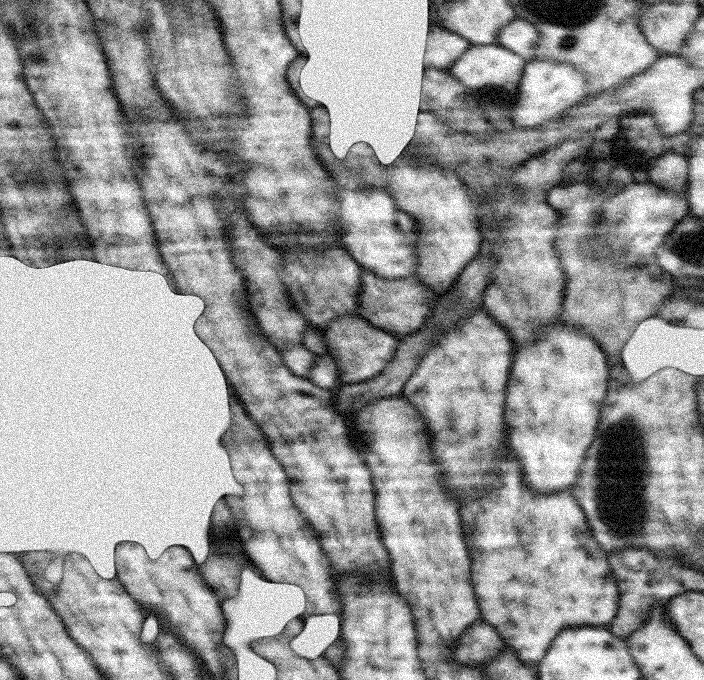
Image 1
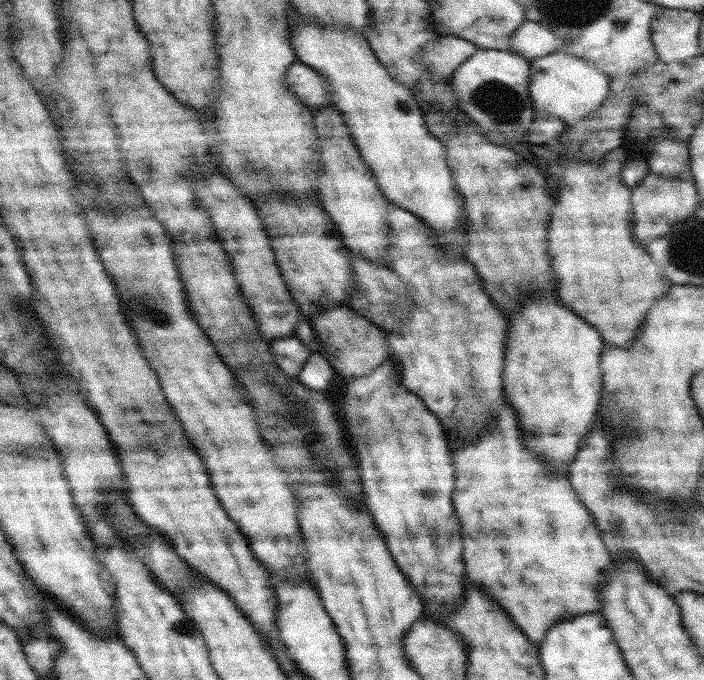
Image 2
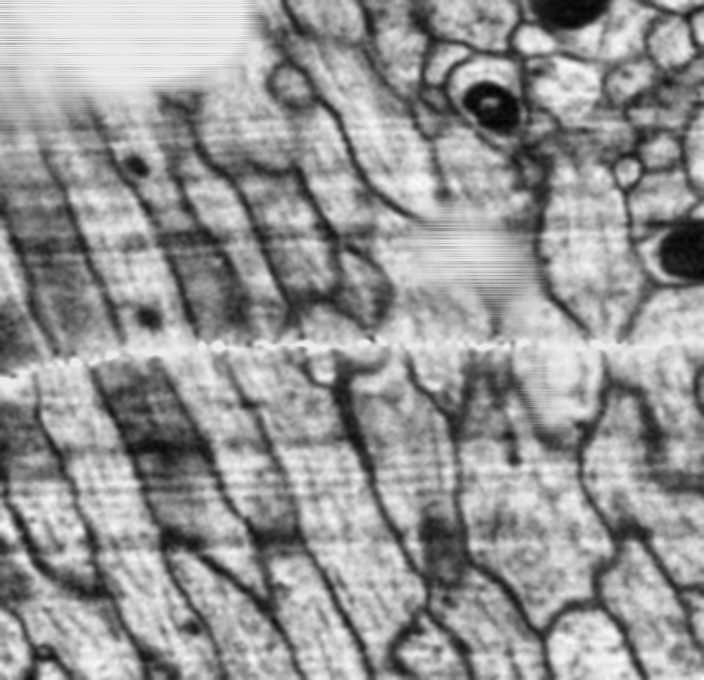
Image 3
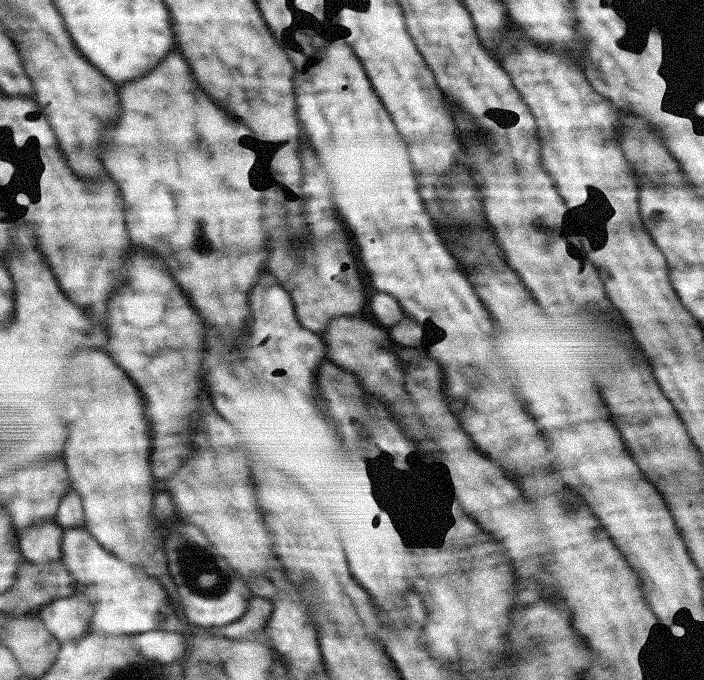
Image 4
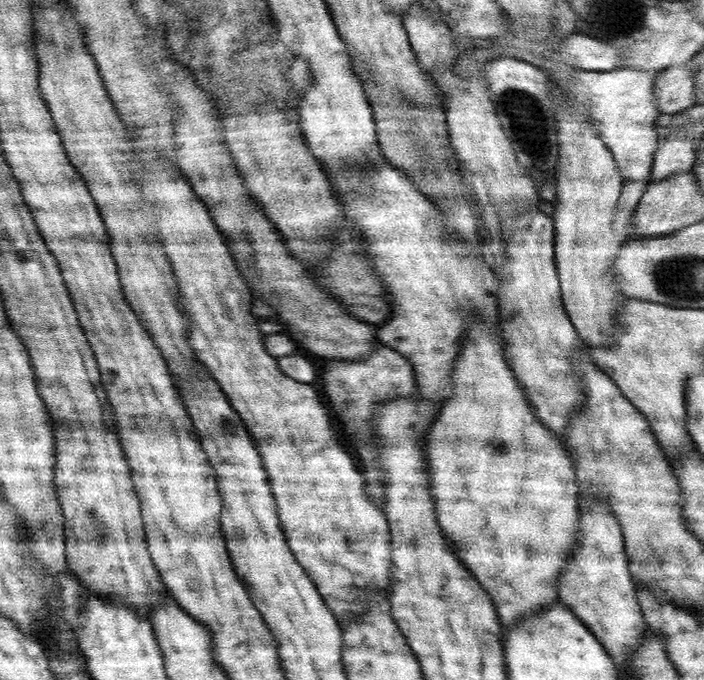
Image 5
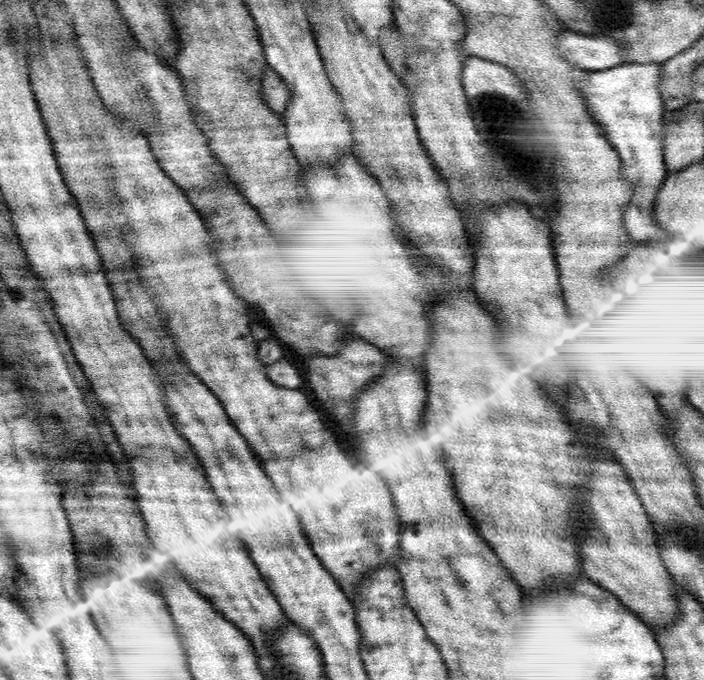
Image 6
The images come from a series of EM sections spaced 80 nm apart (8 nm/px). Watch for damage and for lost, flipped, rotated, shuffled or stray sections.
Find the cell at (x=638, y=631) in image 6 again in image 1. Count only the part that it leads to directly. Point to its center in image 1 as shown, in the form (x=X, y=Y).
(x=588, y=679)

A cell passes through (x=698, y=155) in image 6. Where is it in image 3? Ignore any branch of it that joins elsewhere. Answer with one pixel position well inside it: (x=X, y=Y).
(x=661, y=152)

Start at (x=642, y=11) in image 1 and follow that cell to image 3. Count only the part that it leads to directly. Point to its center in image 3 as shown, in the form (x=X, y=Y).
(x=670, y=45)

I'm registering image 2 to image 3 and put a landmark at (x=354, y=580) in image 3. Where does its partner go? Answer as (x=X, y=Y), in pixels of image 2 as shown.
(x=345, y=581)

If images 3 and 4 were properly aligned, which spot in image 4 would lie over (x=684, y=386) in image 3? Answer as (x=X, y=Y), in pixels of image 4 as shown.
(x=24, y=298)

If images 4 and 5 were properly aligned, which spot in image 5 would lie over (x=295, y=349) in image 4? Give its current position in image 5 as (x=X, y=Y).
(x=415, y=337)

